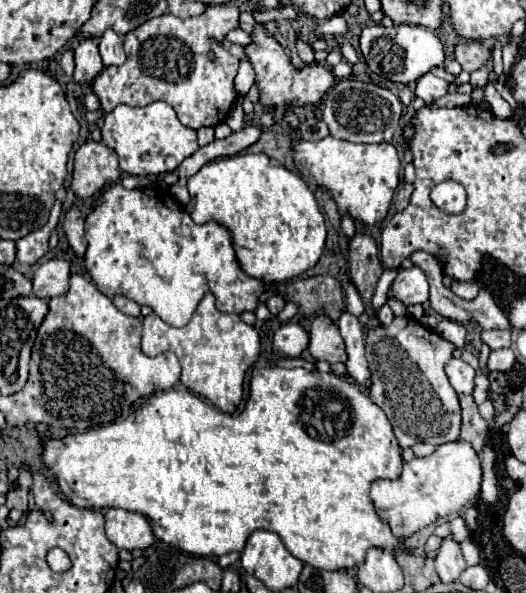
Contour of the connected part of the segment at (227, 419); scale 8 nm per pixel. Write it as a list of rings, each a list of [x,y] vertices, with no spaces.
[[[264,367],[253,369],[250,379],[250,397],[246,401],[246,407],[240,415],[228,415],[206,403],[202,397],[194,395],[188,389],[166,389],[150,395],[142,407],[138,407],[134,413],[130,413],[124,419],[118,419],[108,425],[92,427],[84,433],[66,435],[64,439],[46,439],[42,443],[42,463],[50,469],[52,477],[58,481],[58,489],[72,505],[80,509],[106,509],[106,507],[120,507],[126,511],[142,513],[152,533],[172,545],[178,547],[190,555],[196,557],[220,557],[230,551],[240,553],[244,549],[244,543],[252,531],[266,529],[272,533],[278,533],[282,537],[282,543],[286,549],[300,559],[302,563],[308,563],[316,569],[352,569],[364,561],[364,555],[370,547],[382,547],[382,549],[398,549],[402,545],[400,539],[392,537],[390,527],[376,515],[372,501],[368,497],[370,483],[376,479],[396,479],[402,471],[402,457],[400,447],[392,435],[392,425],[388,423],[384,411],[376,407],[376,403],[366,395],[358,385],[348,383],[334,373],[320,373],[320,371],[306,371],[306,369],[282,369],[282,367]]]

